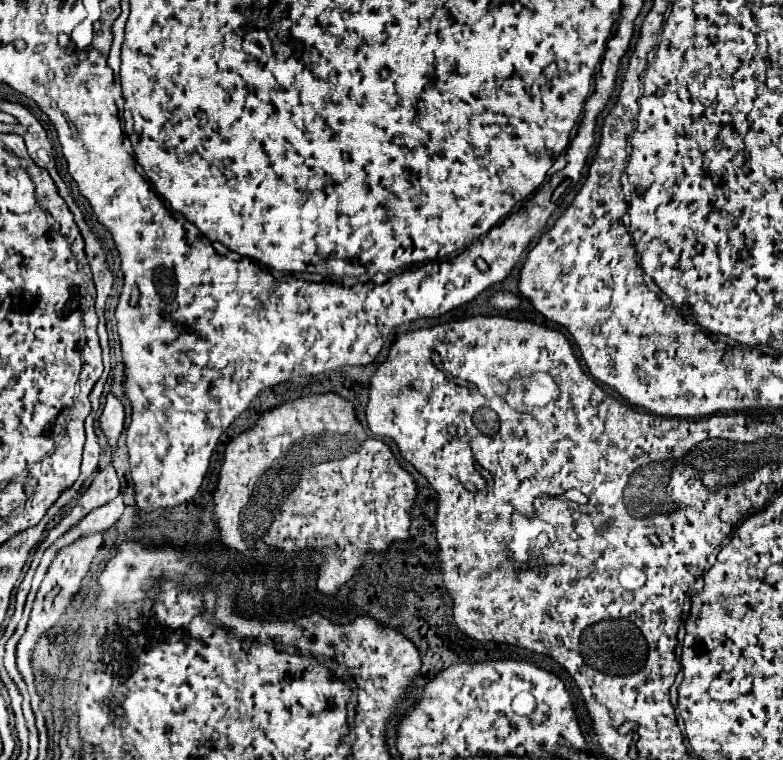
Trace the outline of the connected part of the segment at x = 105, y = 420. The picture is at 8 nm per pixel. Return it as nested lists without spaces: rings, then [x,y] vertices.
[[[109,392],[105,408],[103,408],[103,414],[99,418],[99,424],[101,424],[103,432],[107,434],[111,448],[115,448],[115,442],[117,442],[121,430],[123,430],[123,418],[125,418],[123,402],[113,392]]]

